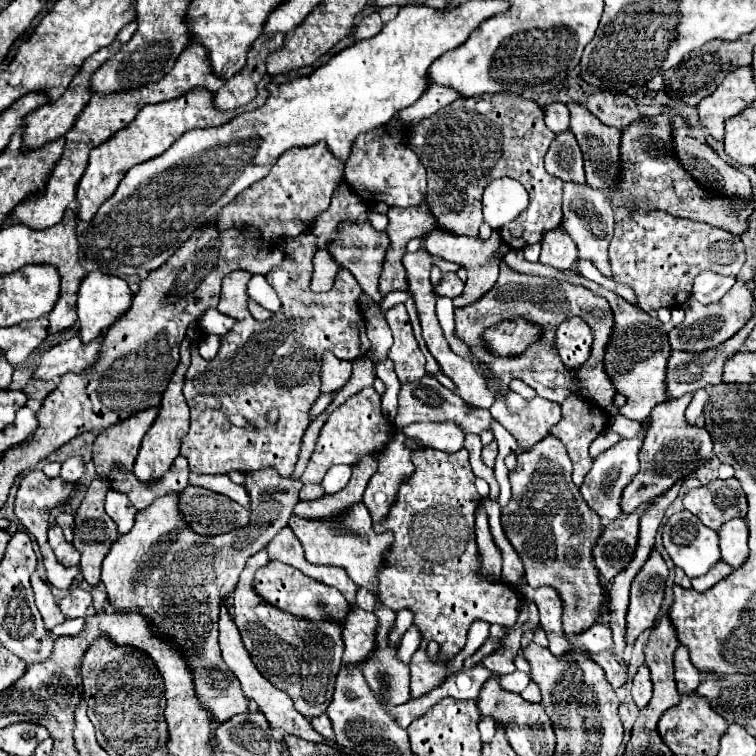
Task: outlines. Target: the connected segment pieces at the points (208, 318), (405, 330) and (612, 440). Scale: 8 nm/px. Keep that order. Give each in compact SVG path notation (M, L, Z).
M209 308L199 318L199 328L203 328L203 332L205 332L205 324L207 324L207 332L209 334L223 336L223 334L227 334L231 330L231 326L235 324L235 320L231 320L229 316L223 316L217 308Z
M403 304L393 306L385 313L385 319L394 340L389 350L389 358L394 363L399 382L407 384L419 380L421 376L425 376L425 356L417 346L405 306Z
M605 430L593 444L591 444L591 448L589 448L589 452L591 452L591 456L599 456L601 452L605 452L607 448L611 448L611 446L615 446L617 442L621 440L621 436L619 434L615 434L613 430Z

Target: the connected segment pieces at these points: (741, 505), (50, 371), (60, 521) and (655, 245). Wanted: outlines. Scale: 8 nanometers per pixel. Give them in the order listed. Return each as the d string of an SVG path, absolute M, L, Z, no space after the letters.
M736 478L716 479L689 490L683 496L683 506L711 530L719 530L727 520L745 518L747 514L747 500Z
M73 336L57 346L53 346L51 350L47 350L41 358L41 364L37 366L37 370L33 372L33 378L37 380L55 380L61 378L67 372L83 372L85 368L89 368L97 356L99 356L99 348L101 348L101 336L97 340L93 340L91 344L83 344L79 340L79 336Z
M63 512L63 514L59 514L59 516L55 518L55 522L57 522L57 526L63 530L65 538L71 542L71 540L73 540L73 514Z
M631 212L615 224L615 236L609 246L613 278L629 284L639 296L639 308L653 312L659 308L675 308L691 296L693 278L701 270L713 270L725 276L737 276L745 264L745 244L723 228L703 222L675 218L665 212Z

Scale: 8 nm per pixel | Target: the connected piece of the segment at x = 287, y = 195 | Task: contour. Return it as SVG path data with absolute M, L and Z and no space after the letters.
M311 144L307 148L287 150L271 168L271 172L239 194L217 218L219 228L241 228L243 224L257 226L263 232L263 244L269 248L279 246L287 236L297 236L311 230L313 220L327 210L333 190L343 178L343 164L327 152L327 144Z

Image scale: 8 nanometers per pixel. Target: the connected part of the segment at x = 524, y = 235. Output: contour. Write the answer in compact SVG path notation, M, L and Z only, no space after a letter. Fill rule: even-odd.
M495 92L495 96L475 96L475 98L459 98L453 104L441 108L435 116L429 116L427 120L421 120L409 134L409 146L415 150L417 156L421 156L423 166L427 168L427 204L437 218L437 224L441 230L447 230L451 234L463 234L463 236L477 236L479 224L483 222L481 216L481 194L487 182L495 180L497 176L511 176L513 180L519 180L525 190L529 192L529 205L516 220L501 229L502 241L512 249L521 250L527 244L540 243L548 230L560 226L563 219L562 194L563 182L561 179L551 176L544 167L544 156L553 142L555 134L545 126L543 122L543 110L517 94L509 92ZM508 232L513 241L508 241Z

